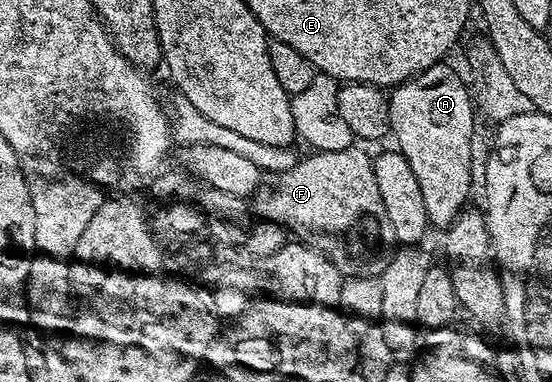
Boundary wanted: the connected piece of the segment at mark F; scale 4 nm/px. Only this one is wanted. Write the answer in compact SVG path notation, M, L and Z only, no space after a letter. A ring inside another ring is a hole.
M351 148L344 151L324 151L309 153L308 158L303 157L290 170L286 170L277 175L277 180L268 190L261 189L255 193L252 200L252 210L258 214L259 219L280 224L293 237L296 237L305 246L310 246L313 250L323 254L327 260L336 268L338 274L344 278L378 278L383 274L384 269L388 268L388 264L394 258L396 253L395 234L392 232L391 221L388 220L388 214L384 209L384 202L380 198L380 190L376 185L376 176L373 164L373 157L367 155L362 150Z

